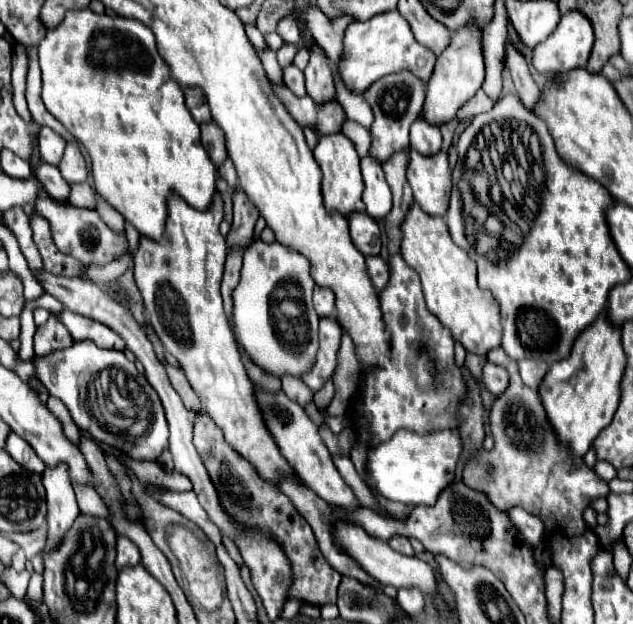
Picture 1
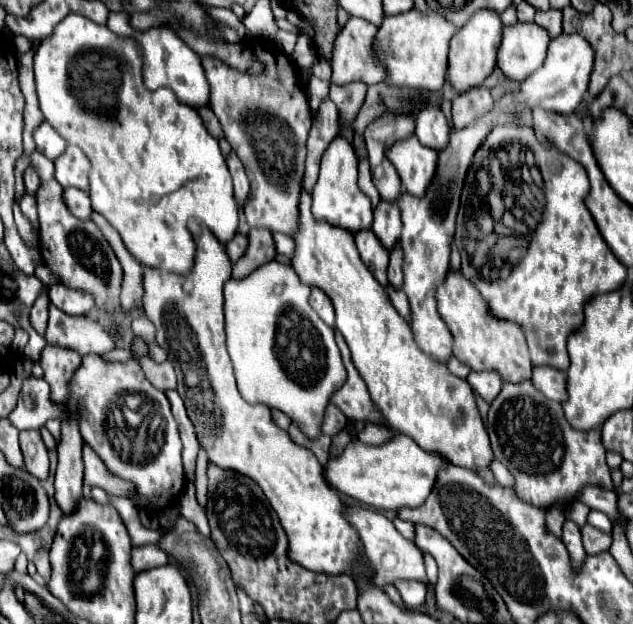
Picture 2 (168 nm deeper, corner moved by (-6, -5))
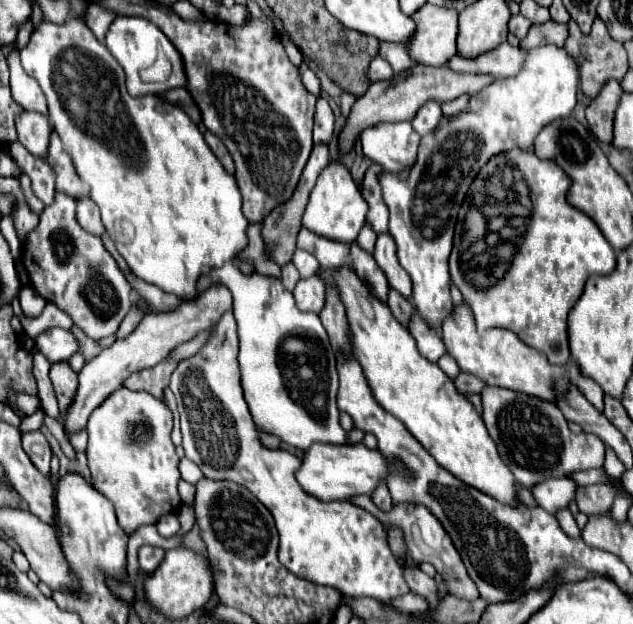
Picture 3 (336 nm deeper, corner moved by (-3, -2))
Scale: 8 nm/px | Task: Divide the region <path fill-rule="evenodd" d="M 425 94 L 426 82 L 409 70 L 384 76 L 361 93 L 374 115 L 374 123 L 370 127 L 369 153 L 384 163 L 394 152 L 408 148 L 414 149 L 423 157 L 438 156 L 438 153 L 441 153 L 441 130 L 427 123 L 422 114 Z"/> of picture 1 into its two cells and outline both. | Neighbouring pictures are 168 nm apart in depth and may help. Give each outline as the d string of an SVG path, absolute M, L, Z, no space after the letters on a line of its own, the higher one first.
M409 70L384 76L361 93L374 115L374 123L370 127L369 153L385 163L394 152L410 148L409 131L423 112L425 94L426 82Z
M423 114L419 115L409 131L410 148L423 157L438 156L443 142L440 131L435 125L427 123Z

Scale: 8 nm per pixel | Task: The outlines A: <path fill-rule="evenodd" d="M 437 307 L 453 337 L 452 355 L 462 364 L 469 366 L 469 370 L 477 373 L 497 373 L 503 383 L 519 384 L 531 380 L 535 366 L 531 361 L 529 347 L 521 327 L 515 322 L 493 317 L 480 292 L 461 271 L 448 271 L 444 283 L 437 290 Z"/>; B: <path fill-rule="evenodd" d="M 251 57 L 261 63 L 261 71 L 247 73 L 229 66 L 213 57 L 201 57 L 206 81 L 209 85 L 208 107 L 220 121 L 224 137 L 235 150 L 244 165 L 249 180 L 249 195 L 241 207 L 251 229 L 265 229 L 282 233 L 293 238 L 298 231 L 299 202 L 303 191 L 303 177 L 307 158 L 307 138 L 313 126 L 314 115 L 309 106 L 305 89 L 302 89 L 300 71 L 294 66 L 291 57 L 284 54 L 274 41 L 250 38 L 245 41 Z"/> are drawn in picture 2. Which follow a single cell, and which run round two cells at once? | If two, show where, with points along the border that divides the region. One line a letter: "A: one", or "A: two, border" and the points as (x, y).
A: one
B: one

